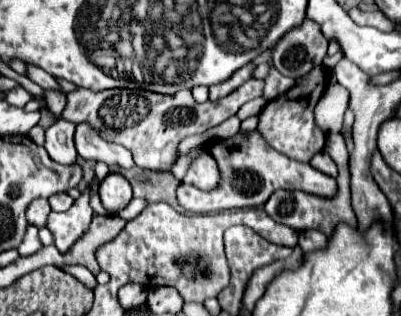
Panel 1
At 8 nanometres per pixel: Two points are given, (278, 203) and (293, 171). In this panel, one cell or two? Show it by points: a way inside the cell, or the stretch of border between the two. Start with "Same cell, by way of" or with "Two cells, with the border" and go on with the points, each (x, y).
Two cells, with the border (263, 208), (271, 194), (280, 189), (307, 192), (307, 194), (320, 196), (321, 198), (333, 198), (339, 191), (336, 178)

